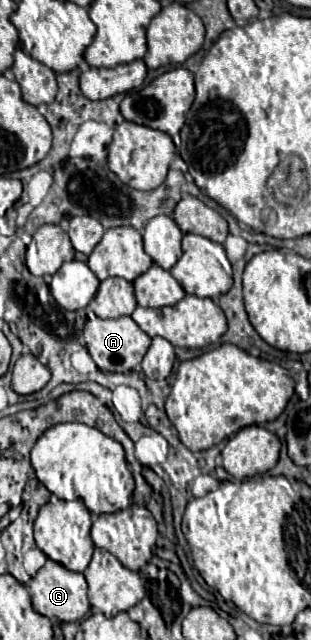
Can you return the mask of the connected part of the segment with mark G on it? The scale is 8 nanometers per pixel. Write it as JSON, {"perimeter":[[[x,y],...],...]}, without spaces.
{"perimeter":[[[46,561],[46,565],[36,573],[36,577],[32,577],[30,581],[30,597],[32,597],[32,605],[34,609],[48,617],[48,619],[58,619],[58,621],[80,621],[90,613],[90,601],[86,595],[86,579],[82,573],[70,571],[64,565],[58,565],[56,561]]]}

